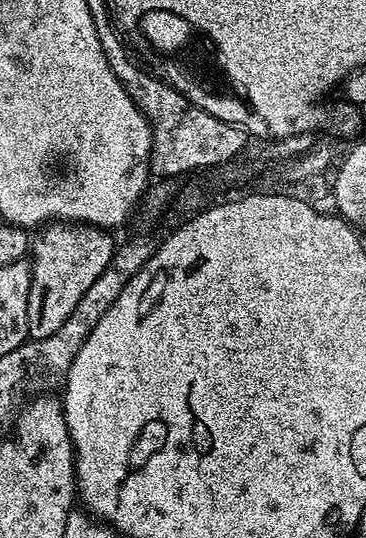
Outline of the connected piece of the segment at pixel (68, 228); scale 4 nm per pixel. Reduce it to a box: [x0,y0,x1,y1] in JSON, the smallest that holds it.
[29,221,117,339]

